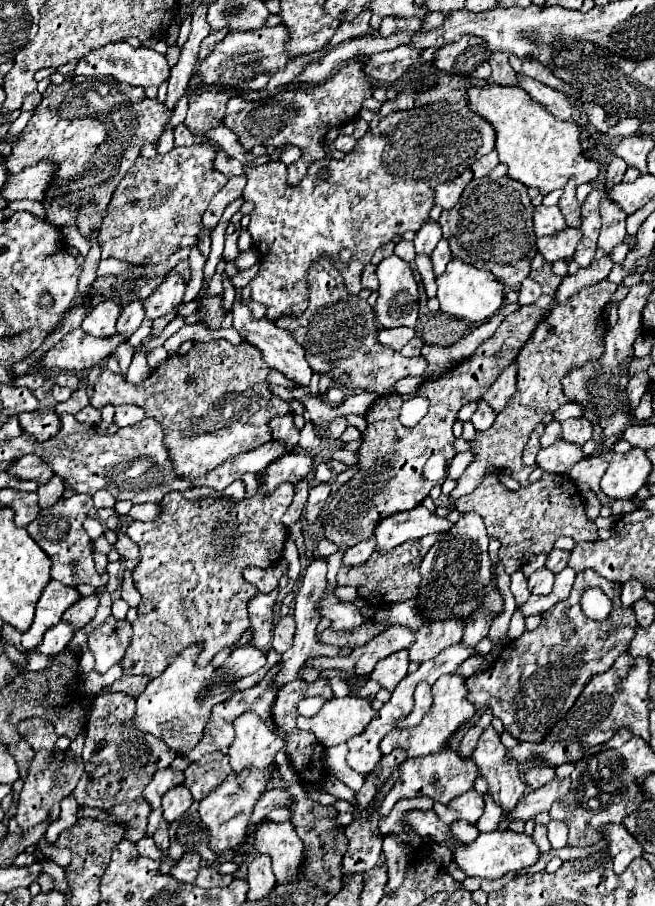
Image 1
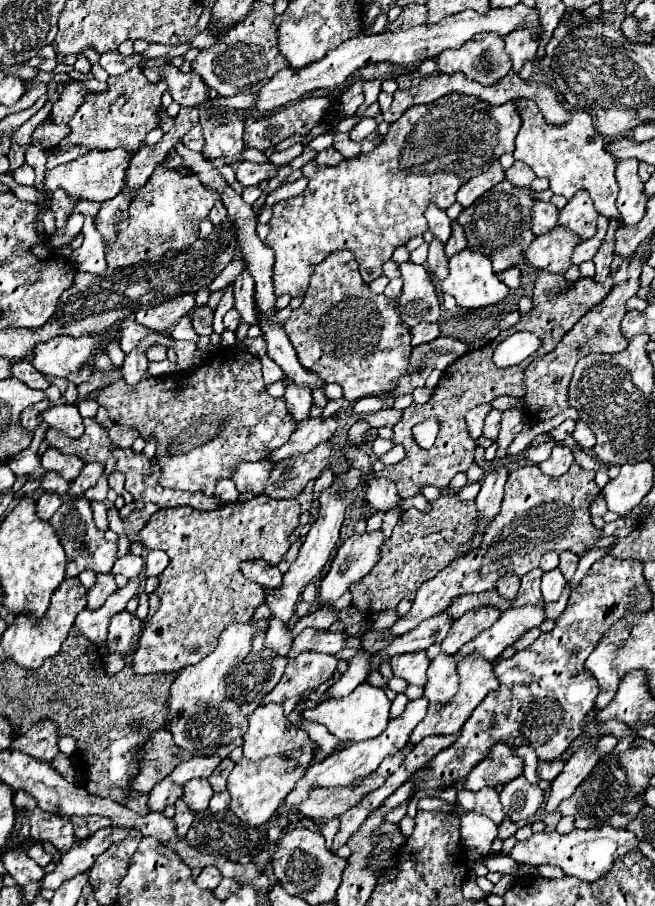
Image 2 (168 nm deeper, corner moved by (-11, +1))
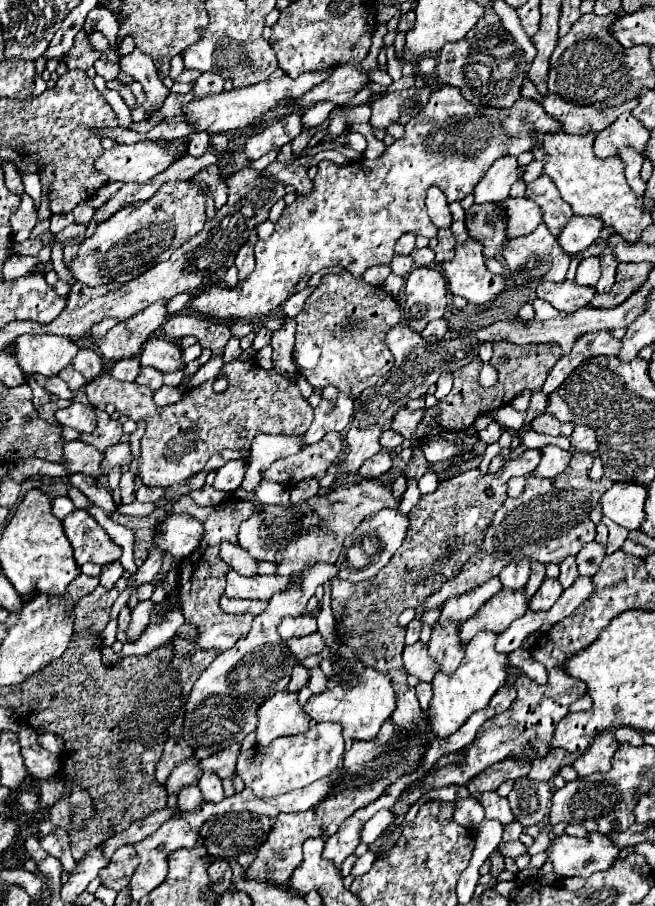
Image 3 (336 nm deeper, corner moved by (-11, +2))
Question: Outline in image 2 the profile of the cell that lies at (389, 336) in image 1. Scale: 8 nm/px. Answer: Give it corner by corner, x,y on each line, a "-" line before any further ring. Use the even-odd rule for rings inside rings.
420,323
414,329
410,329
410,335
412,335
412,345
422,345
440,337
440,329
438,323

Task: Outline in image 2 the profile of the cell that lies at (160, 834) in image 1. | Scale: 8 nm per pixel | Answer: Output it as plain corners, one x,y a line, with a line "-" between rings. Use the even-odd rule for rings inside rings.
176,801
176,815
174,815
174,821
176,821
176,831
180,837
186,837
186,831
188,827
192,825
194,821
194,815
192,809
188,809
188,805
184,805
184,801

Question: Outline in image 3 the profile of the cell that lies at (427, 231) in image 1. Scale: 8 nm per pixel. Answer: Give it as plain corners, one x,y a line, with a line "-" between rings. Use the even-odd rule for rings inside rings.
434,186
428,190
426,208
428,208
428,216
436,228
450,228
450,210
448,210
446,196
440,188

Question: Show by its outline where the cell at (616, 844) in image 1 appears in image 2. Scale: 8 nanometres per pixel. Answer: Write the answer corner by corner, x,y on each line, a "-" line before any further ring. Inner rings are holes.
602,825
600,829
574,829
568,835
560,833
534,833
528,841
518,841
512,849
512,857
522,865
558,865
564,875
578,877
582,881
596,881
608,873
616,859
624,857
628,851
638,847
636,835
626,829
614,829
612,825

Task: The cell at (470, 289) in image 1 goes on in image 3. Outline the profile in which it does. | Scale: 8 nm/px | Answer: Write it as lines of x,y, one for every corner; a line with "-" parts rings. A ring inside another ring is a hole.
472,238
456,246
454,260
442,264
442,270
452,294
466,298
470,304
492,302
504,290
504,278
488,272
482,244

